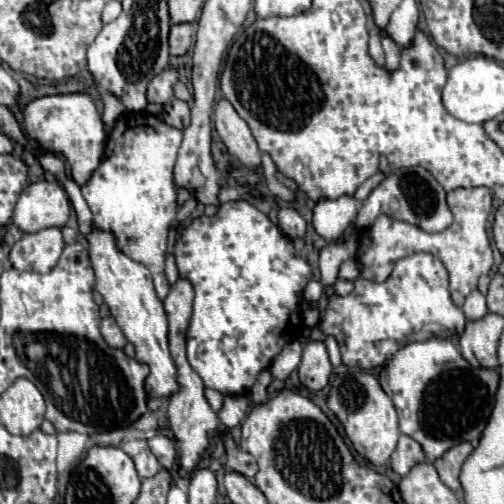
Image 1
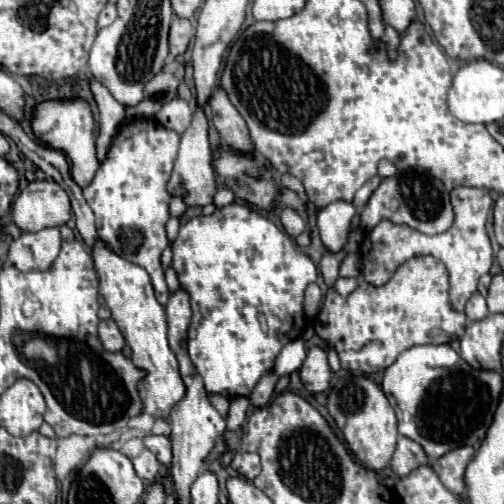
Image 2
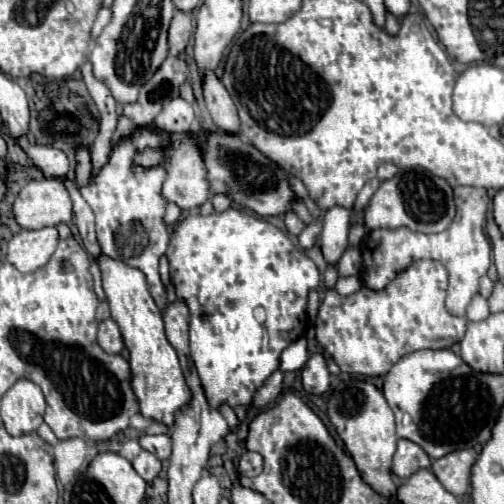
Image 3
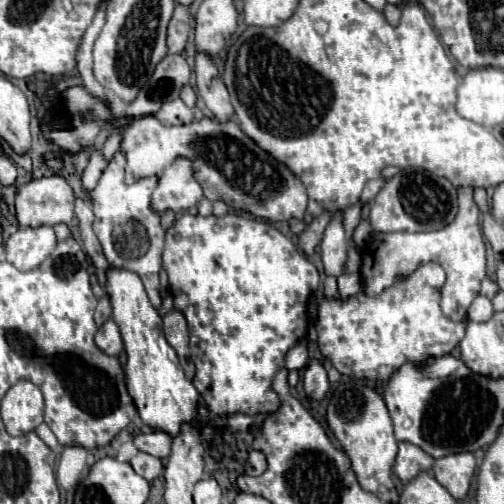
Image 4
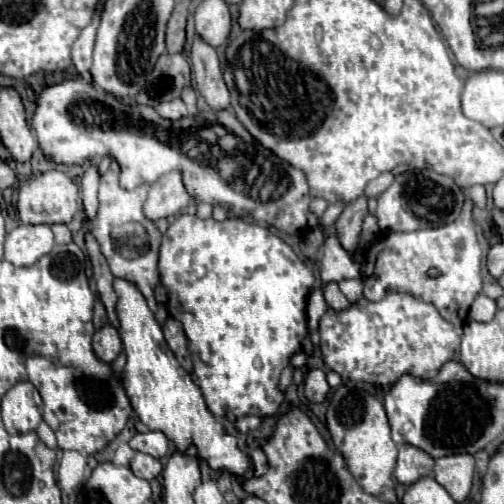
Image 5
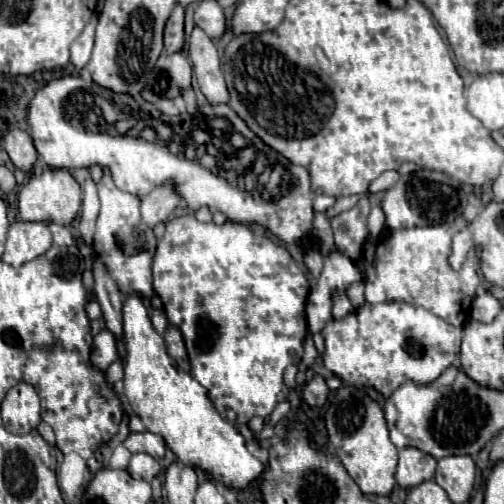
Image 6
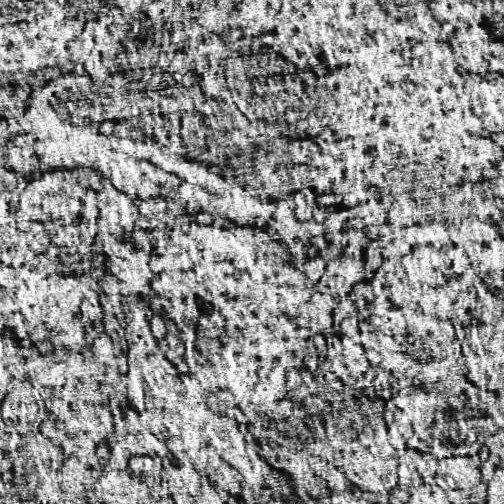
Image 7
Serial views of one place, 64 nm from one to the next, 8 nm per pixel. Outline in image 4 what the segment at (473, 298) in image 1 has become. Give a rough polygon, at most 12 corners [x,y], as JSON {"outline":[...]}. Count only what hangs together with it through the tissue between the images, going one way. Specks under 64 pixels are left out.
{"outline":[[476,296],[468,308],[468,320],[486,322],[494,314],[486,296]]}

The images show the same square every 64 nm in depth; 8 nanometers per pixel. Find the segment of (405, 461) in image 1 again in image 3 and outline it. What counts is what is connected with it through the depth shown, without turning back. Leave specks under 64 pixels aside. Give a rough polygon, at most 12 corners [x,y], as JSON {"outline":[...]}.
{"outline":[[398,440],[392,472],[406,480],[430,468],[428,454],[410,440]]}

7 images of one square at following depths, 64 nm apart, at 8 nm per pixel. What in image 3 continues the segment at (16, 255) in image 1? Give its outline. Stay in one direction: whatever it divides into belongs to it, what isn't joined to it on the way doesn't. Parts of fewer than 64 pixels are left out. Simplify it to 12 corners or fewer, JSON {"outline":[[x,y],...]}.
{"outline":[[56,228],[20,230],[6,258],[20,272],[42,268],[58,246]]}

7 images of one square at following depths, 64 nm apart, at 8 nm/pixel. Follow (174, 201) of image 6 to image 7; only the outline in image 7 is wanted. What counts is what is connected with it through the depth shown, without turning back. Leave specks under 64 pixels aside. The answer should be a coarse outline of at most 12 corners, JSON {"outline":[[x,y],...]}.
{"outline":[[166,200],[136,202],[136,228],[150,232],[164,224]]}

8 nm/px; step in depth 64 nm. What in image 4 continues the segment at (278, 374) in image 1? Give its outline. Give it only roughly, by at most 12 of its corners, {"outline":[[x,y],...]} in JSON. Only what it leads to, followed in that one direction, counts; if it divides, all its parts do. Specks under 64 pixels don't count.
{"outline":[[306,340],[286,354],[286,368],[300,370],[308,362]]}

